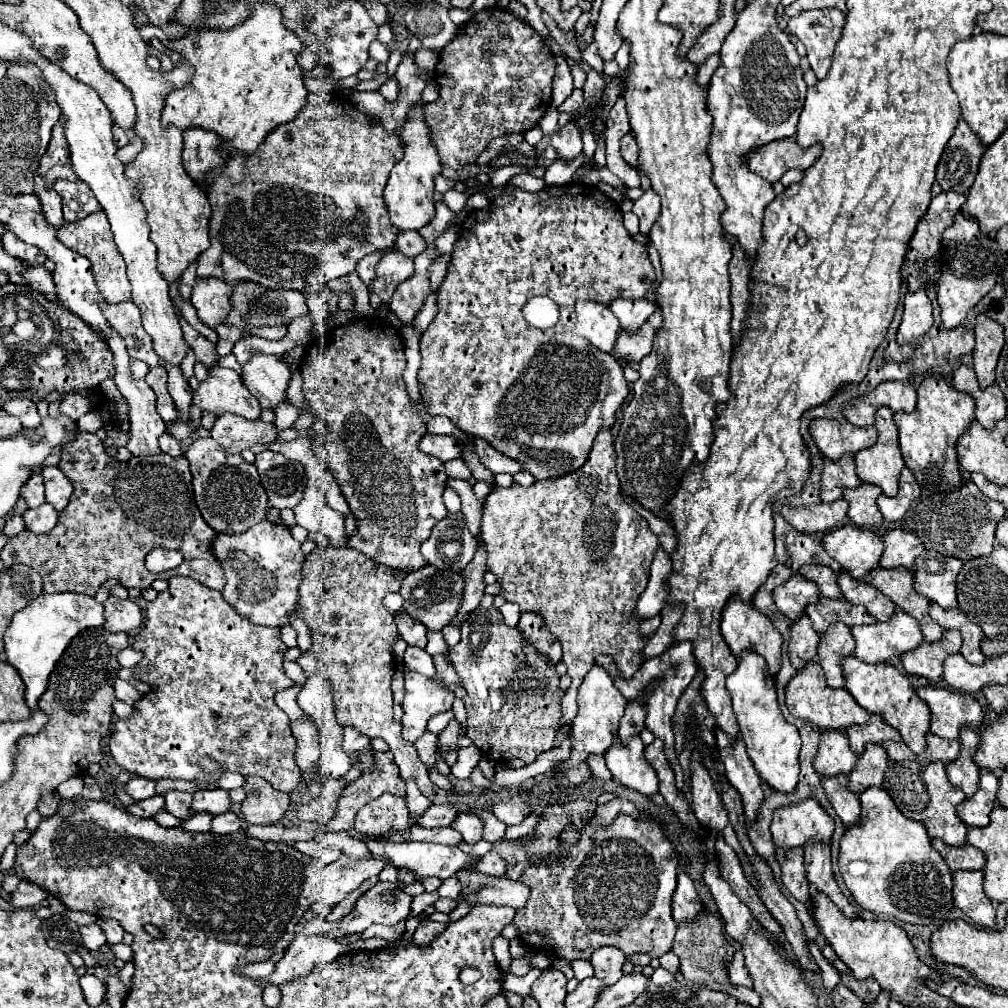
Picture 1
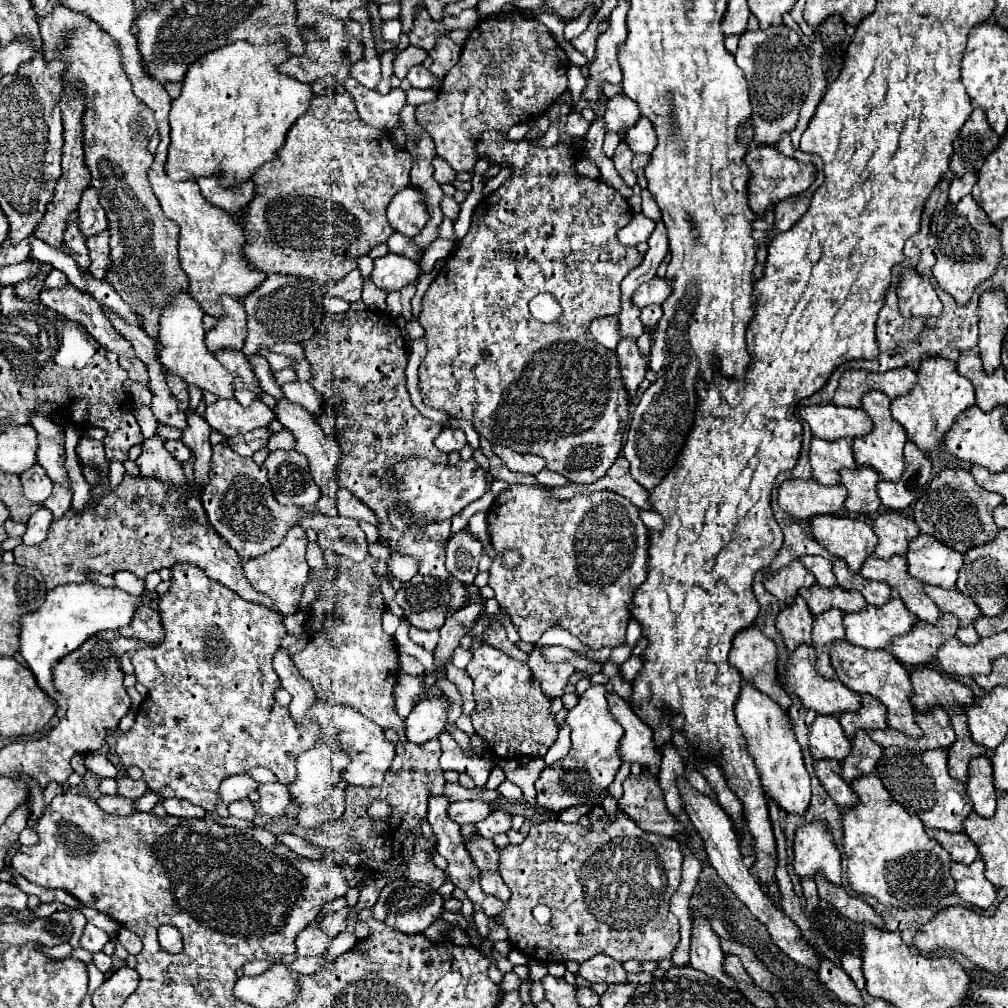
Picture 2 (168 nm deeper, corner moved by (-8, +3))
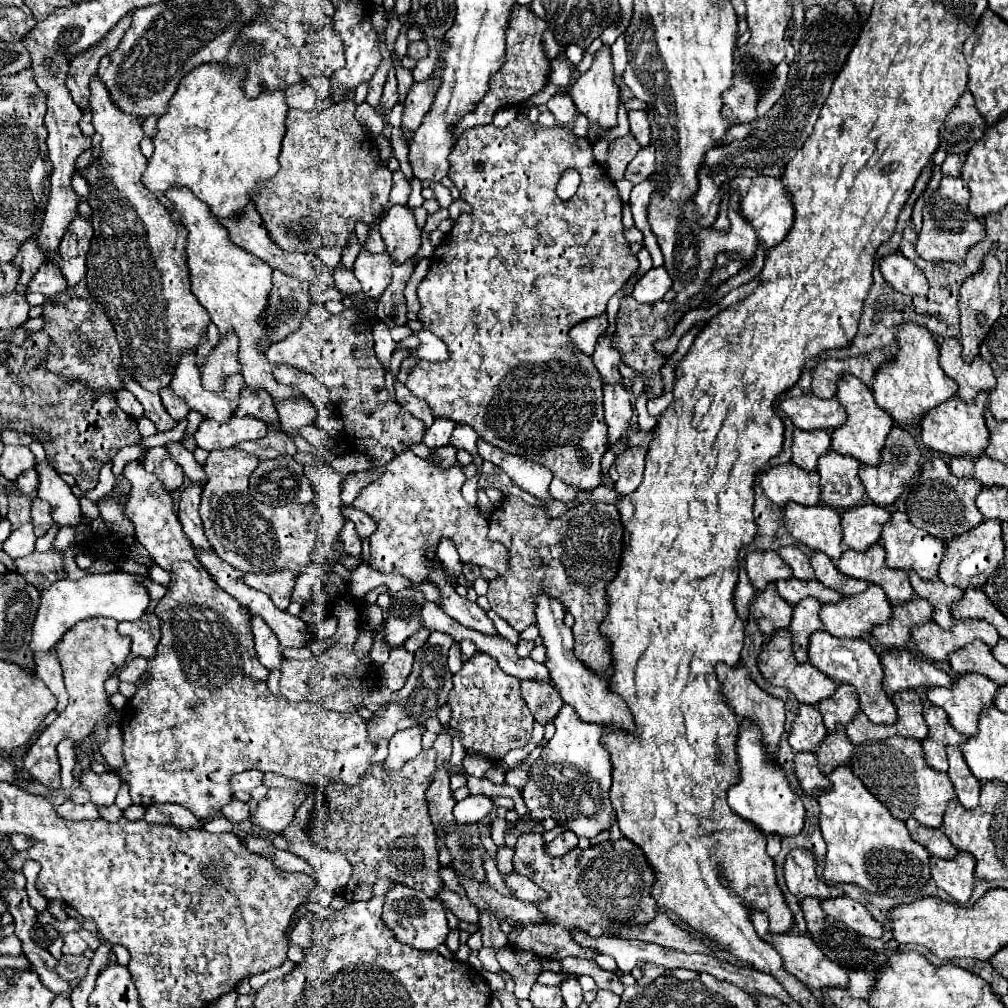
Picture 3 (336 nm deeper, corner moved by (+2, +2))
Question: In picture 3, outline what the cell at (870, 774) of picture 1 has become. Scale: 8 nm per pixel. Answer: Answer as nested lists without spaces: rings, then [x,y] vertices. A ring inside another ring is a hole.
[[[839,725],[835,733],[825,735],[825,739],[821,741],[815,755],[817,755],[819,769],[823,775],[829,775],[829,771],[833,771],[835,767],[849,763],[849,759],[853,755],[853,743],[849,743],[849,739],[845,735],[845,727]]]

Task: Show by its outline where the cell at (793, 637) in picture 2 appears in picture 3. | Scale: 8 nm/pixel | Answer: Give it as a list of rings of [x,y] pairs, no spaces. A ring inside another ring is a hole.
[[[769,583],[753,597],[753,601],[749,603],[749,613],[757,621],[759,629],[769,637],[773,631],[789,627],[793,607],[777,595],[775,583]]]

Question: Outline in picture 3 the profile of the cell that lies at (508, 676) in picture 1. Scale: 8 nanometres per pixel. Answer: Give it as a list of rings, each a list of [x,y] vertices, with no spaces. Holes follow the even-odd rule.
[[[475,653],[463,663],[463,669],[453,675],[449,705],[453,711],[449,727],[459,731],[461,745],[467,753],[501,761],[511,749],[523,747],[531,739],[535,719],[519,695],[519,679],[501,671],[497,661],[485,653]]]

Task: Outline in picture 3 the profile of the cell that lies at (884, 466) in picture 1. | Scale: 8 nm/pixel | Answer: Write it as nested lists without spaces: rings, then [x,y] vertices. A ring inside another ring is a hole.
[[[843,375],[839,379],[839,383],[837,383],[837,395],[835,397],[845,407],[847,421],[841,427],[837,427],[837,429],[831,431],[831,449],[837,451],[837,453],[841,453],[841,455],[851,455],[857,461],[867,463],[867,465],[877,463],[881,447],[885,445],[885,437],[891,431],[891,427],[893,427],[891,415],[887,411],[883,411],[883,409],[877,407],[871,389],[861,379],[857,379],[853,375]]]

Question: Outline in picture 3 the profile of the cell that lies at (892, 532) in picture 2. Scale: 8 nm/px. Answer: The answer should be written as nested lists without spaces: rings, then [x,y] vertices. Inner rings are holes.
[[[873,503],[859,505],[841,513],[843,543],[855,551],[865,551],[881,537],[883,523],[889,521],[889,511]]]

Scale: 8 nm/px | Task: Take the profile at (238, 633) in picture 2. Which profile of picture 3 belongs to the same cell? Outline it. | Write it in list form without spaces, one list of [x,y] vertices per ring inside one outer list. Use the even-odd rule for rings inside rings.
[[[139,461],[127,463],[123,475],[131,481],[131,495],[129,495],[129,501],[127,501],[125,509],[123,509],[123,515],[135,525],[135,537],[149,551],[149,555],[153,557],[153,561],[159,567],[163,567],[165,571],[169,571],[171,577],[173,577],[171,583],[167,585],[167,595],[155,607],[155,615],[161,621],[161,641],[159,641],[159,647],[157,647],[157,655],[153,659],[141,659],[141,657],[129,659],[125,663],[125,667],[119,671],[119,681],[127,681],[127,683],[135,683],[143,673],[149,673],[151,675],[151,679],[149,679],[147,685],[137,685],[137,693],[127,701],[127,707],[123,709],[123,715],[125,717],[121,717],[121,721],[119,721],[119,729],[121,729],[123,739],[125,739],[125,745],[123,745],[125,765],[121,769],[121,775],[129,783],[129,793],[131,793],[133,803],[135,805],[143,805],[143,807],[147,807],[149,803],[179,803],[185,809],[189,809],[197,819],[203,821],[203,819],[211,819],[211,817],[219,815],[221,813],[221,807],[227,805],[233,799],[233,793],[229,791],[229,779],[235,773],[245,771],[245,769],[259,769],[259,771],[265,771],[265,773],[271,771],[271,773],[277,773],[277,775],[283,775],[283,777],[293,777],[293,779],[297,779],[297,781],[301,781],[305,785],[313,785],[321,777],[327,777],[327,779],[331,779],[335,783],[345,783],[345,785],[357,783],[357,777],[363,775],[369,769],[369,757],[375,753],[373,743],[367,741],[367,729],[365,729],[363,717],[359,717],[357,713],[327,711],[319,703],[311,703],[311,701],[291,703],[291,701],[285,701],[281,695],[273,695],[269,691],[269,687],[267,687],[269,669],[259,663],[259,657],[257,657],[257,651],[255,651],[255,643],[253,643],[253,631],[251,631],[251,623],[249,623],[249,611],[241,603],[237,603],[227,591],[223,591],[213,581],[213,577],[205,571],[205,567],[197,559],[195,547],[191,545],[191,541],[183,533],[181,523],[179,523],[179,519],[175,517],[175,513],[171,509],[171,505],[173,505],[171,495],[165,493],[165,489],[157,483],[155,475],[149,475],[141,467]]]

